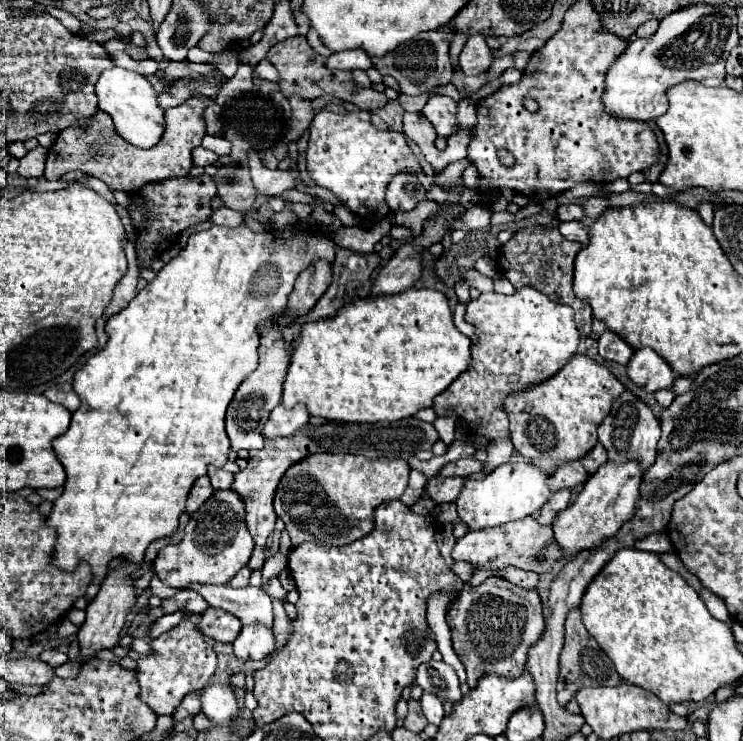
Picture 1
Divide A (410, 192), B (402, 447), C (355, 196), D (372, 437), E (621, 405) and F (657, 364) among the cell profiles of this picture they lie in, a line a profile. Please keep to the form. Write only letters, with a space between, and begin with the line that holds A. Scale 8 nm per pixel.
A
B D
C
E
F

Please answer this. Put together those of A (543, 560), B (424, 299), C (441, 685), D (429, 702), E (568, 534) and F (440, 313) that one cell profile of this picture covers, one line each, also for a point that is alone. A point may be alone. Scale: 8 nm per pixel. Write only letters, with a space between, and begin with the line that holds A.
A
B F
C
D
E

